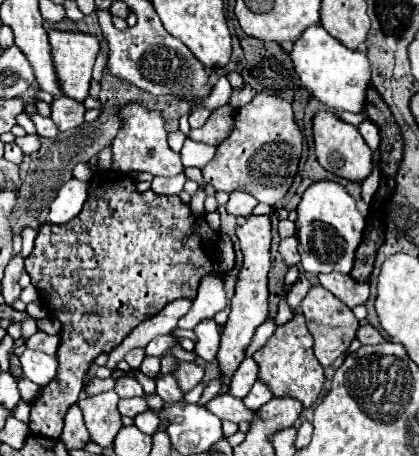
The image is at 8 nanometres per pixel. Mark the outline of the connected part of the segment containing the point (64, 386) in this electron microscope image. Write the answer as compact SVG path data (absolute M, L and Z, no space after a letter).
M96 171L90 179L88 199L82 211L68 223L44 223L38 231L32 253L26 257L26 273L32 277L32 285L40 291L42 305L48 313L62 323L60 347L56 351L58 373L48 387L30 405L30 431L34 435L58 439L62 431L64 413L72 403L78 401L84 389L84 377L92 361L100 353L110 353L118 347L124 337L138 327L142 321L154 317L174 299L194 299L202 275L216 271L228 273L234 265L234 249L228 237L212 233L206 223L196 225L190 207L180 201L178 195L156 195L152 191L138 193L134 179L118 171Z

